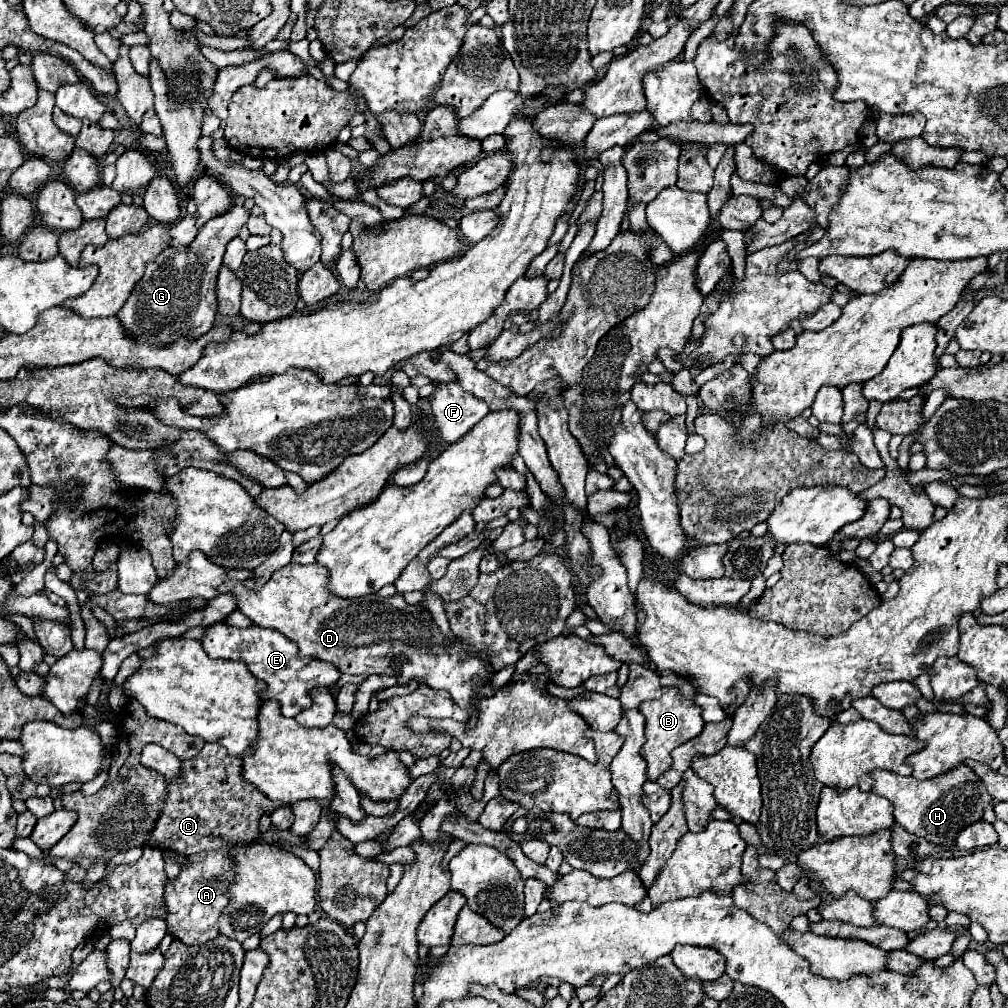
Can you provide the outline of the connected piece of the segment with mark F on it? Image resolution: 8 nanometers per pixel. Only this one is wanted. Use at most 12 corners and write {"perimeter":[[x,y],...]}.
{"perimeter":[[459,383],[433,389],[437,437],[451,445],[489,413]]}

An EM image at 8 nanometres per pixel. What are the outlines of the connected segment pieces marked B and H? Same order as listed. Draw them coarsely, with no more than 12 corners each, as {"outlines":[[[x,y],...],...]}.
{"outlines":[[[677,687],[643,701],[649,781],[671,767],[671,751],[697,737],[701,707]],[[967,765],[927,781],[873,771],[905,831],[937,845],[993,797]]]}

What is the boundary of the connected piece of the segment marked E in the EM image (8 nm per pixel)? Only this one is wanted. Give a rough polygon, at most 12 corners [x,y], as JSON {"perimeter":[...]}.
{"perimeter":[[207,629],[213,659],[241,659],[285,717],[341,673],[273,629]]}

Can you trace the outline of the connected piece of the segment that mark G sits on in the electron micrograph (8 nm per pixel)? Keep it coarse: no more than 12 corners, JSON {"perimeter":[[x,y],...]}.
{"perimeter":[[233,205],[189,247],[169,247],[117,313],[127,333],[173,343],[207,333]]}

